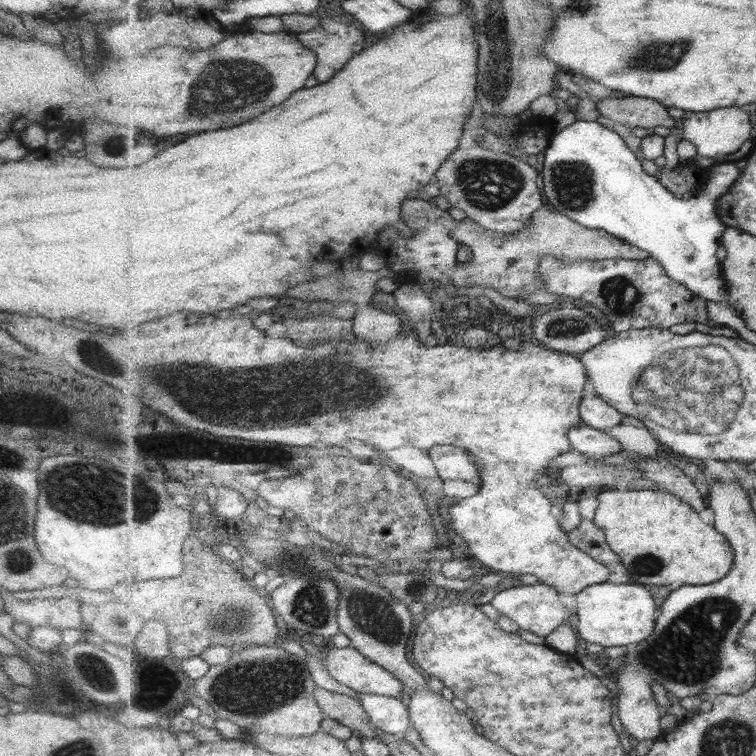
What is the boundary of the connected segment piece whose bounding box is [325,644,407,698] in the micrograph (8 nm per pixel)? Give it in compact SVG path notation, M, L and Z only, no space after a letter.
M351 644L340 648L331 646L325 664L333 679L353 689L357 694L399 698L403 688L407 687L396 675L361 654L361 651Z

